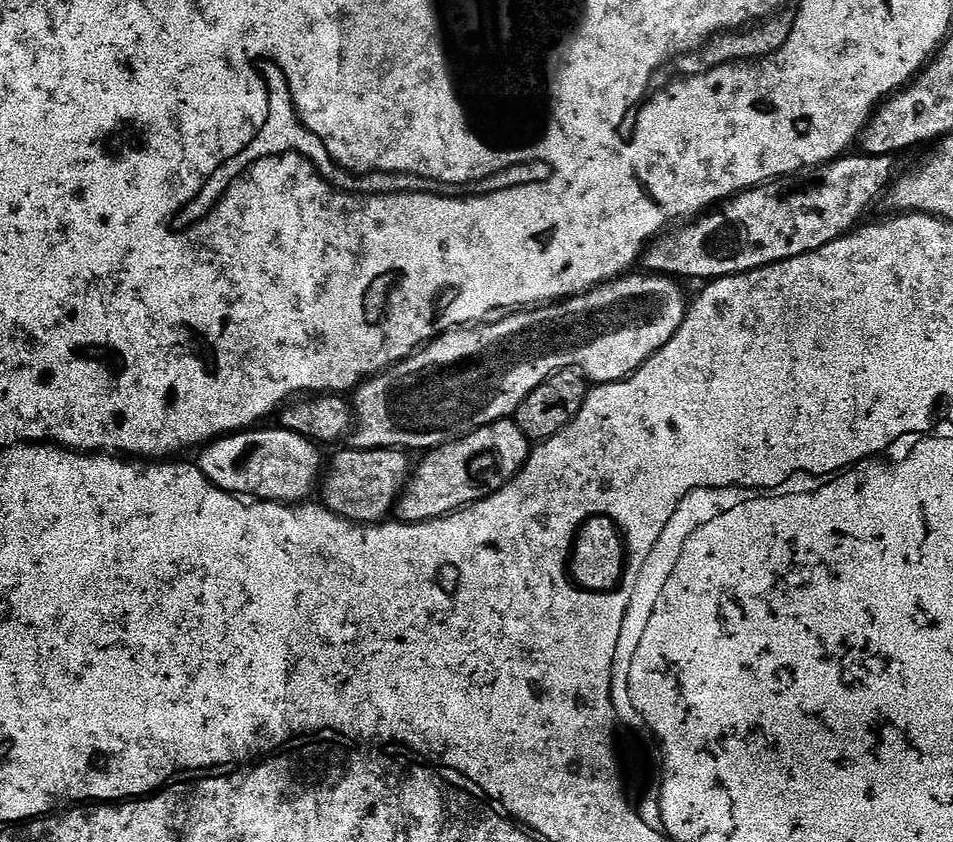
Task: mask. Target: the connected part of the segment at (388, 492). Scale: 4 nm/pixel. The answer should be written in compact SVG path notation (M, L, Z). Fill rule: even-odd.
M349 446L345 452L329 459L326 471L322 476L322 504L327 511L332 512L342 520L349 520L354 526L376 526L387 516L393 515L394 509L400 502L400 496L408 486L408 481L414 471L413 461L408 461L409 453L399 448L357 448Z

